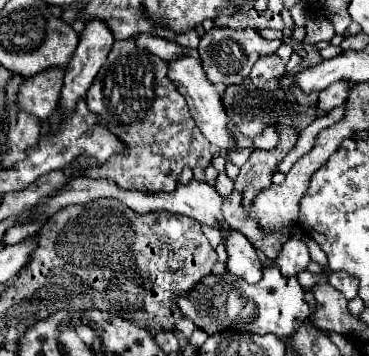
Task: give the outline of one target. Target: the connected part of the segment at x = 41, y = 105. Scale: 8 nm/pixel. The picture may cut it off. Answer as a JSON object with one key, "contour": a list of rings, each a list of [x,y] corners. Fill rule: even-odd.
{"contour":[[[46,70],[24,80],[18,90],[18,108],[32,116],[38,116],[38,120],[46,120],[56,110],[62,76],[64,70]]]}

